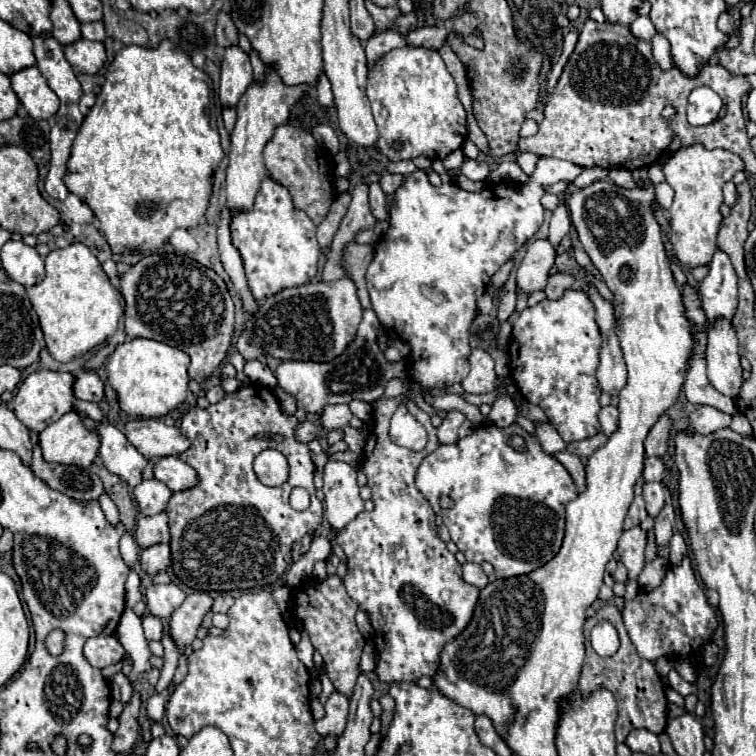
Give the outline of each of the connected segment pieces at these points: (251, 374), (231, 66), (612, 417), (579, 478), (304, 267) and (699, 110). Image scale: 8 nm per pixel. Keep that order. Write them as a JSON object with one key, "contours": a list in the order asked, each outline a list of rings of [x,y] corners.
{"contours":[[[[257,359],[246,362],[244,373],[250,378],[252,383],[258,383],[269,388],[277,386],[277,379],[274,373],[268,366],[263,365]]],[[[239,44],[227,46],[221,62],[221,88],[219,98],[223,106],[237,106],[239,98],[253,82],[253,70],[247,52]]],[[[613,404],[603,406],[599,410],[599,422],[601,422],[601,430],[605,432],[605,436],[613,434],[613,430],[617,430],[617,422],[619,422],[619,410],[617,410],[617,406],[613,406]]],[[[557,452],[555,458],[567,468],[567,472],[571,474],[577,490],[583,492],[585,490],[585,466],[583,466],[583,462],[575,454],[569,454],[569,452]]],[[[263,178],[253,208],[233,214],[229,228],[231,242],[243,260],[249,290],[257,300],[271,296],[283,288],[301,286],[315,276],[321,254],[321,248],[315,240],[317,226],[311,224],[309,216],[303,210],[297,210],[293,206],[289,190],[273,178]]],[[[701,86],[695,88],[689,94],[689,106],[687,106],[687,120],[691,126],[705,126],[717,120],[721,112],[721,98],[711,88]]]]}

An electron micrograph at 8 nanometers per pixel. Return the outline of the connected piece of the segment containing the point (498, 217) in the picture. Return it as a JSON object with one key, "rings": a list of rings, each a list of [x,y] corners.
{"rings":[[[539,158],[535,172],[529,176],[529,184],[519,184],[519,192],[515,190],[515,184],[499,184],[499,192],[485,188],[477,194],[465,192],[455,182],[433,186],[423,170],[415,170],[405,176],[403,184],[393,194],[389,232],[385,232],[385,236],[377,242],[375,258],[367,268],[365,280],[373,310],[381,324],[411,344],[411,358],[407,362],[409,378],[421,384],[423,390],[455,384],[465,378],[469,372],[465,358],[471,350],[469,328],[477,314],[477,296],[485,292],[487,282],[499,266],[507,262],[527,240],[531,240],[543,224],[543,206],[539,202],[543,186],[559,180],[573,182],[581,170],[581,166],[573,166],[565,160]]]}

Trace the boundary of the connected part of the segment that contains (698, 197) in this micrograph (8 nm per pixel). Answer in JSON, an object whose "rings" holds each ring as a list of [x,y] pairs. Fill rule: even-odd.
{"rings":[[[701,144],[681,146],[677,152],[671,154],[671,158],[665,162],[663,172],[667,178],[667,184],[673,188],[675,198],[673,206],[669,208],[671,218],[671,232],[669,240],[673,244],[673,252],[677,260],[685,268],[695,268],[711,262],[711,256],[717,252],[717,232],[721,228],[721,212],[719,206],[723,204],[723,184],[733,178],[737,170],[743,170],[741,158],[735,154],[715,148],[707,150]]]}

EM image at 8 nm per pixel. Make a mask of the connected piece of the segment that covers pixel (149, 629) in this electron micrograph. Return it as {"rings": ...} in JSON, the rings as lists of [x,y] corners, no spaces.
{"rings":[[[143,616],[143,630],[145,630],[145,638],[147,640],[161,640],[163,636],[163,624],[157,616]]]}

